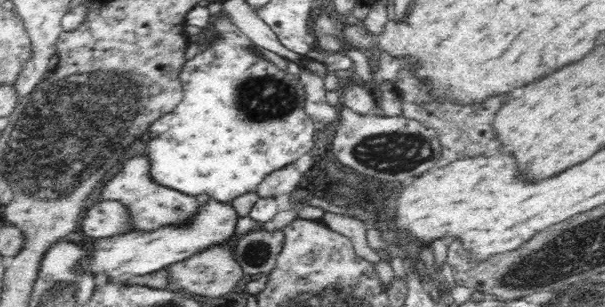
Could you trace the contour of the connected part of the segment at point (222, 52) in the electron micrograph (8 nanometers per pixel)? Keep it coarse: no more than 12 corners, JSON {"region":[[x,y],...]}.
{"region":[[230,17],[149,125],[157,184],[230,202],[315,147],[300,75]]}

